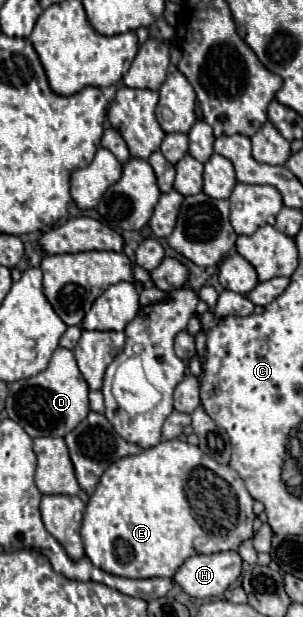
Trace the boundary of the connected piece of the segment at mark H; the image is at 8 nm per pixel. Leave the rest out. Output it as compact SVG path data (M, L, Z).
M238 551L192 555L174 575L174 581L192 597L220 597L242 571Z

